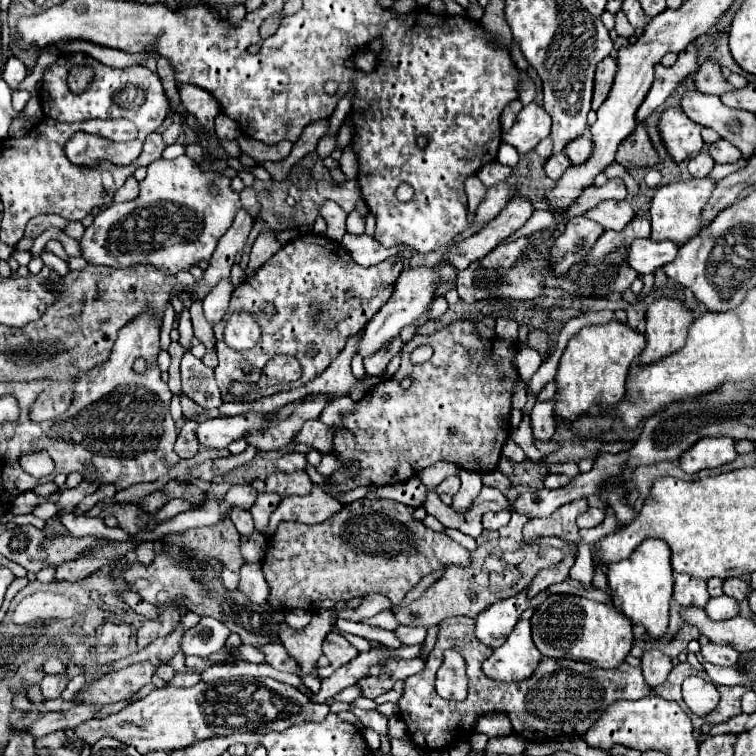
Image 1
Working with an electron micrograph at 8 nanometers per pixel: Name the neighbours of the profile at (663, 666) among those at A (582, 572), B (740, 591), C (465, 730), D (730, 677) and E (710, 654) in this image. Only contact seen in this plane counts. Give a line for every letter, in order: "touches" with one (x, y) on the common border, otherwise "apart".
A: apart
B: apart
C: touches (644, 678)
D: apart
E: apart

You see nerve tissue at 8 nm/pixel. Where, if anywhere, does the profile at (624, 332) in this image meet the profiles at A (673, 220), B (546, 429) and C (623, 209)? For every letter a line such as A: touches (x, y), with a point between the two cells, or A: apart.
A: apart
B: touches (553, 412)
C: apart

